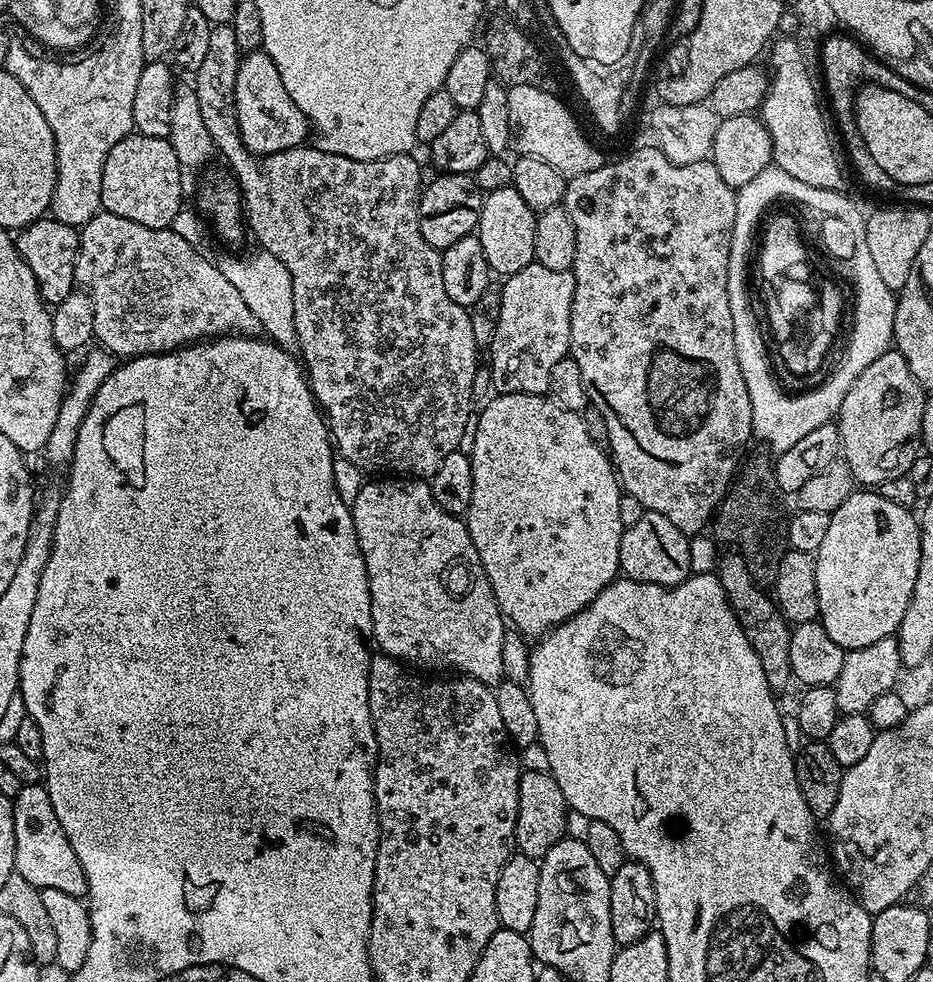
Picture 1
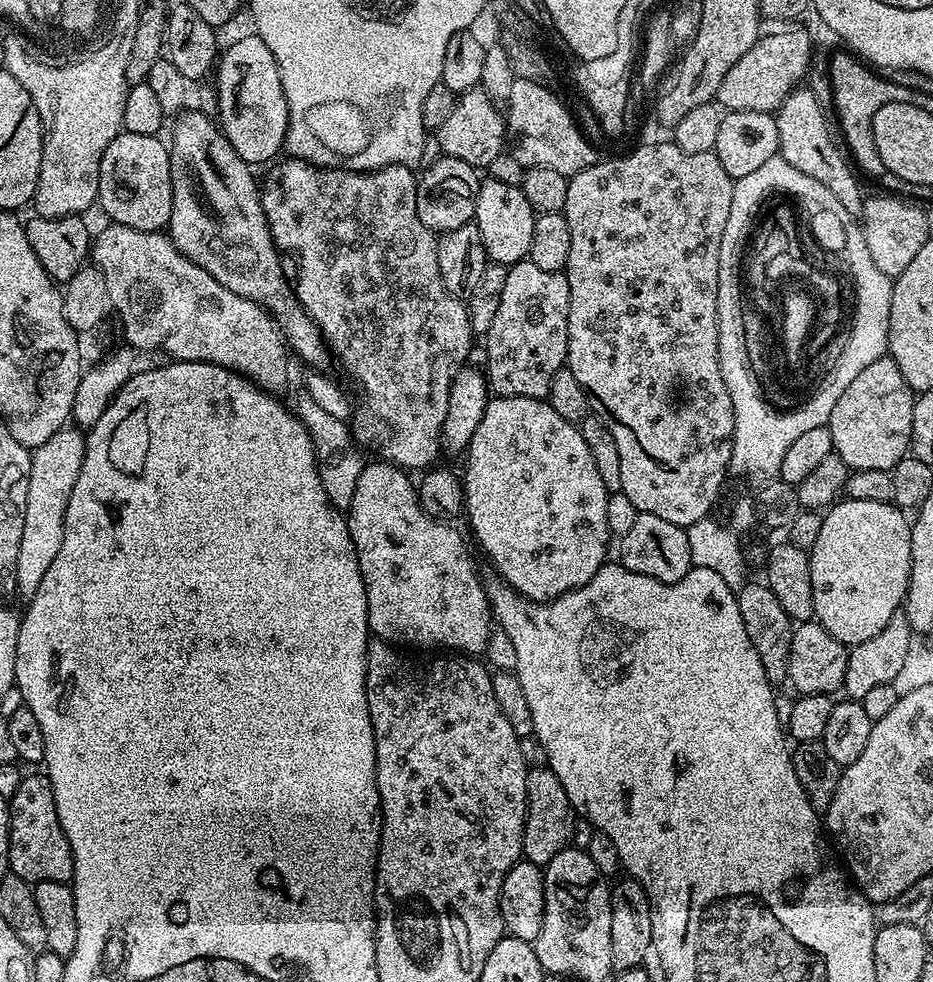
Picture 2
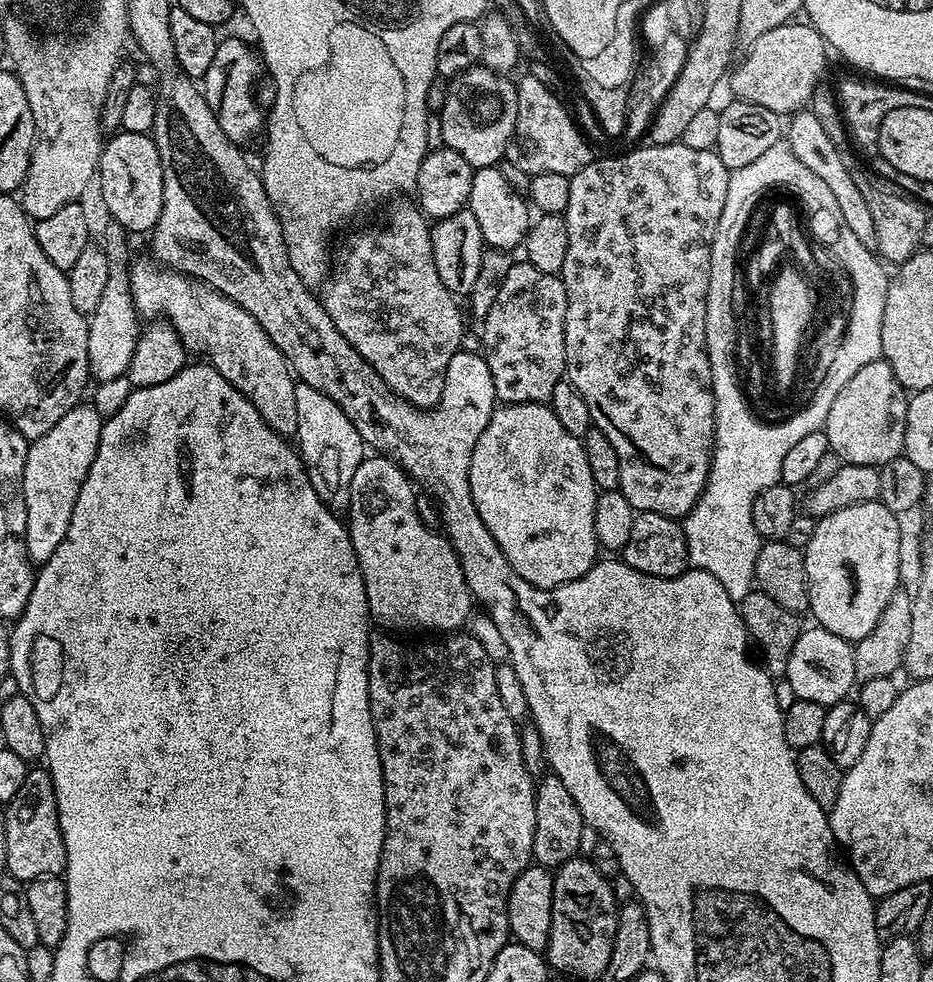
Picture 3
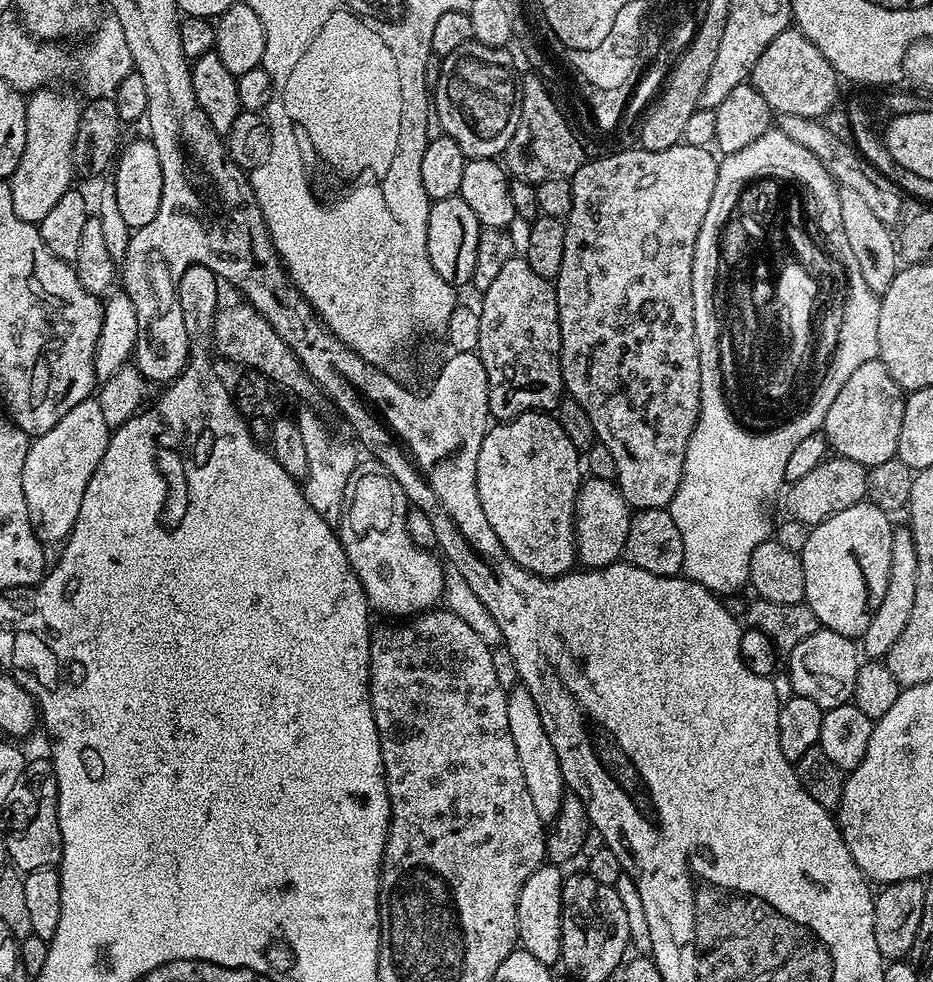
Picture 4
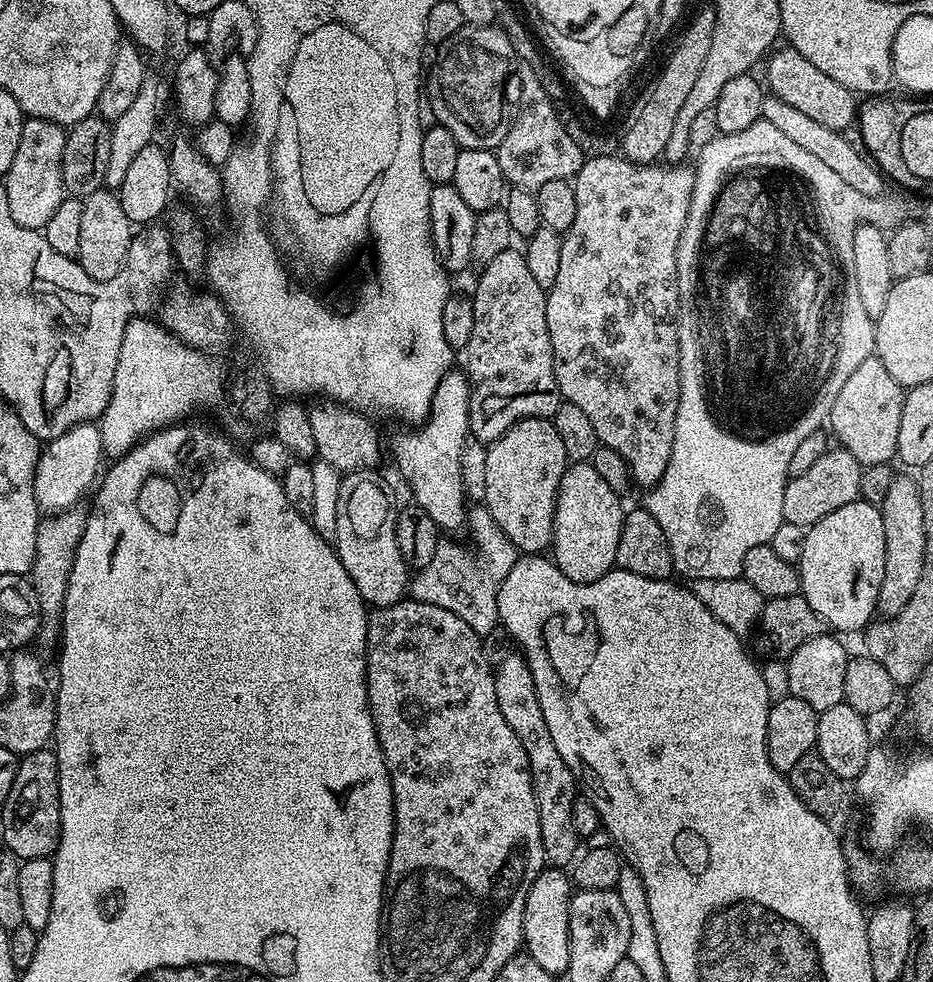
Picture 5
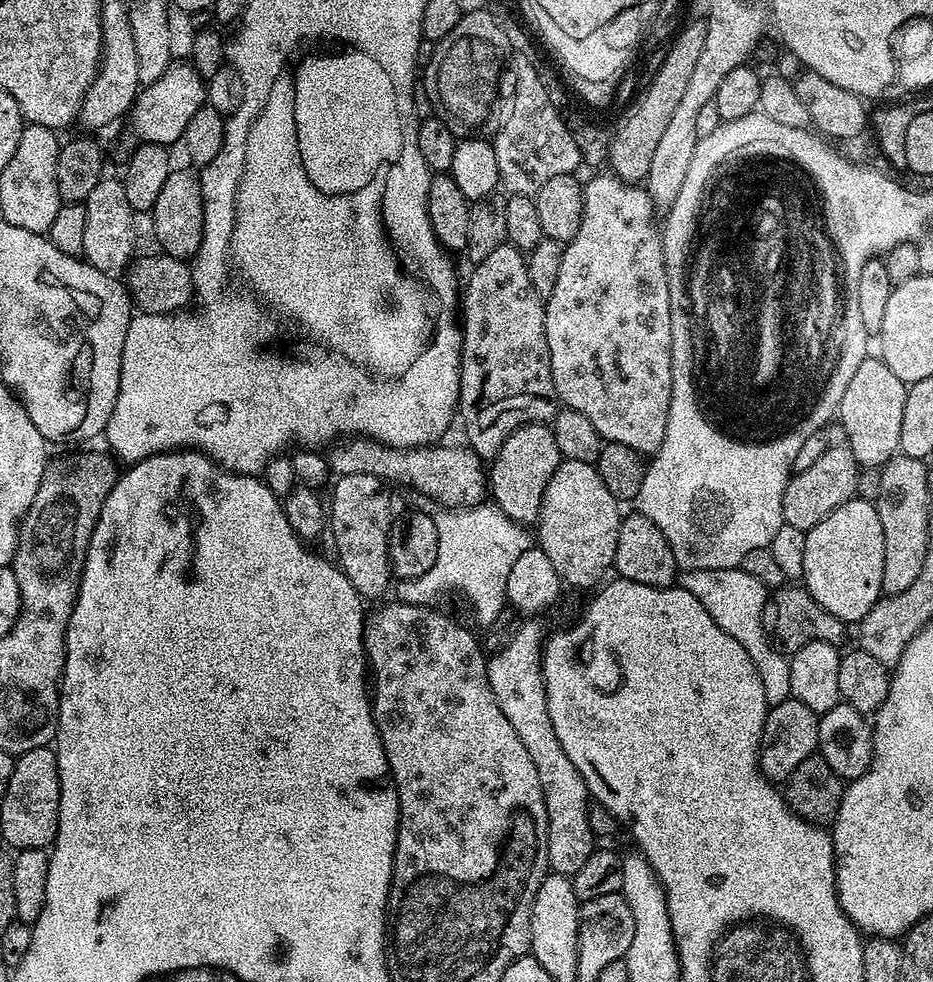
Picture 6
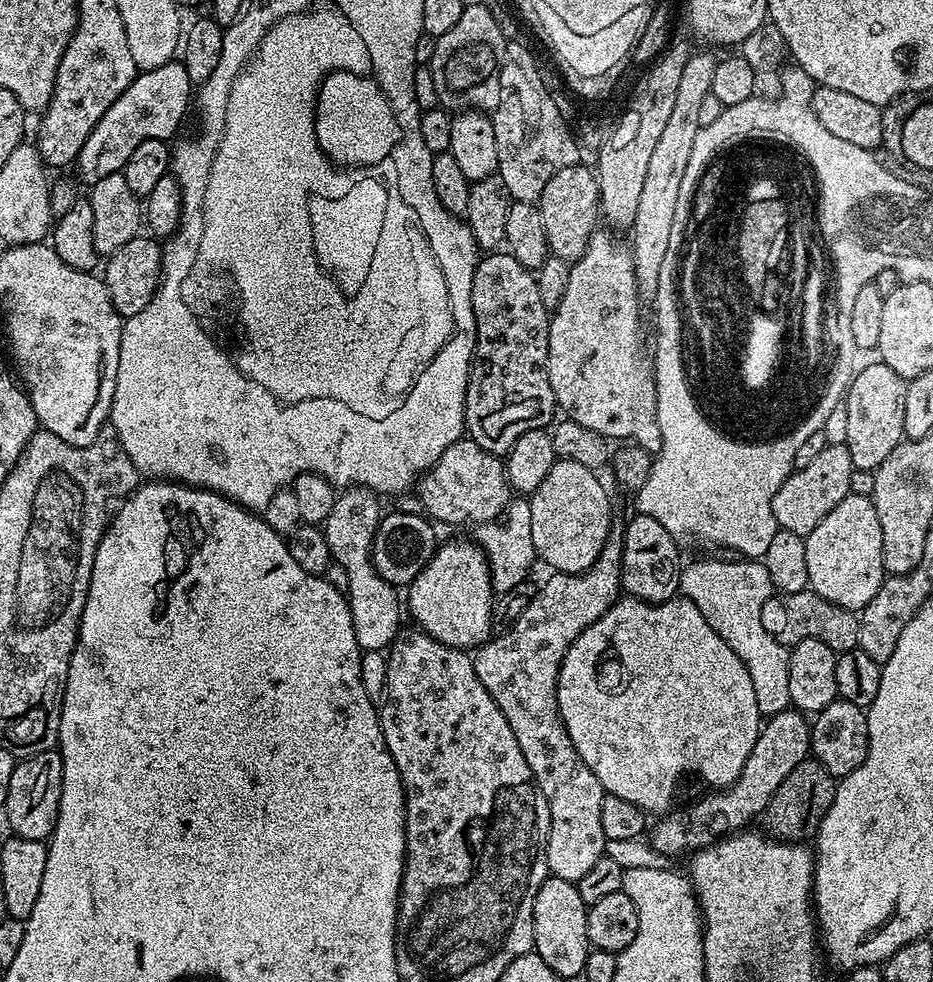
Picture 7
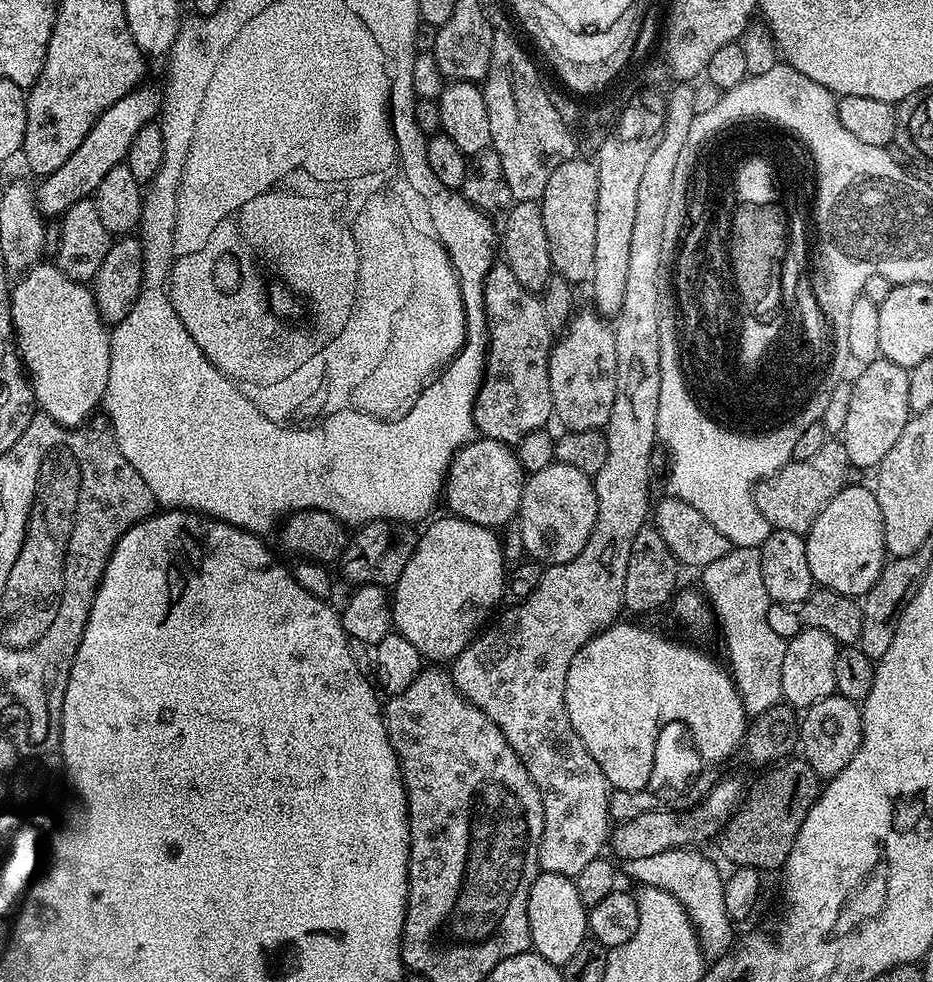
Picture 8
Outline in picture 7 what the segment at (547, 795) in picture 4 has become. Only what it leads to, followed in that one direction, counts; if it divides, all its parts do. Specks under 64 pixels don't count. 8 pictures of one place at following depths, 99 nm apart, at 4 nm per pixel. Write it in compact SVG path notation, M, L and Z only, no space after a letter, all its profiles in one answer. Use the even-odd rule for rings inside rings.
M613 526L608 531L606 542L598 554L595 564L586 572L573 574L571 572L553 571L552 577L531 593L531 599L527 606L515 621L507 625L506 630L499 636L493 635L485 644L475 649L472 656L474 674L478 676L478 682L486 686L490 698L506 714L506 722L510 722L510 730L514 730L514 738L518 738L518 746L526 758L526 762L532 771L532 777L536 780L540 792L546 798L550 806L550 830L546 842L546 862L551 875L563 880L577 881L582 874L589 872L598 858L605 856L605 838L602 834L602 798L606 795L604 787L594 778L594 770L582 762L570 734L564 728L564 719L556 705L556 687L558 686L558 674L562 662L566 658L566 650L610 606L616 603L621 595L620 587L620 563L622 562L622 550L624 549L624 528Z

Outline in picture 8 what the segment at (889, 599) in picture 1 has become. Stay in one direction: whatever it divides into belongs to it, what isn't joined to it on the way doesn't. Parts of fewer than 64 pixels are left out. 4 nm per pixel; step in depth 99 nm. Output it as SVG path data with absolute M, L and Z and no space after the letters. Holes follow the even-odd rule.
M850 485L844 487L818 514L814 526L806 533L806 558L810 562L810 574L821 588L829 588L843 596L862 598L872 589L886 563L884 531L882 530L882 510L878 510L878 498L871 487Z

